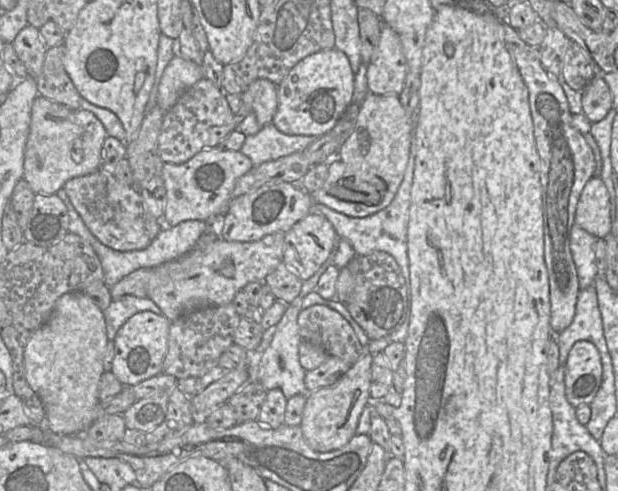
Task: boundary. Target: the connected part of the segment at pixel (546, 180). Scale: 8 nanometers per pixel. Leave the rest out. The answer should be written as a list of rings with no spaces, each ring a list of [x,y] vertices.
[[[503,22],[505,47],[516,65],[529,92],[529,106],[534,127],[534,137],[540,158],[540,182],[542,187],[544,258],[547,266],[551,302],[550,326],[553,331],[562,333],[573,321],[579,293],[578,273],[573,260],[570,240],[575,224],[575,213],[581,193],[586,183],[595,176],[596,162],[591,147],[584,135],[572,126],[573,113],[559,79],[547,73],[541,63],[539,47],[533,47],[520,39],[516,29]]]

